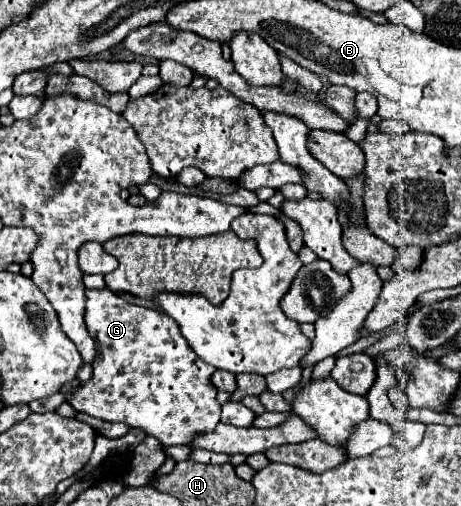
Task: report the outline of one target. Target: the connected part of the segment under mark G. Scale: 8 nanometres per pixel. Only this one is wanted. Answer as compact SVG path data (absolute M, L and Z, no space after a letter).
M110 289L86 291L86 327L96 341L96 359L92 363L92 379L76 389L76 401L80 401L80 413L110 421L140 427L148 435L160 439L162 445L186 445L192 435L212 431L220 423L220 405L216 401L216 387L210 377L216 369L200 361L192 353L188 341L184 341L176 321L156 309L132 305L120 299Z

